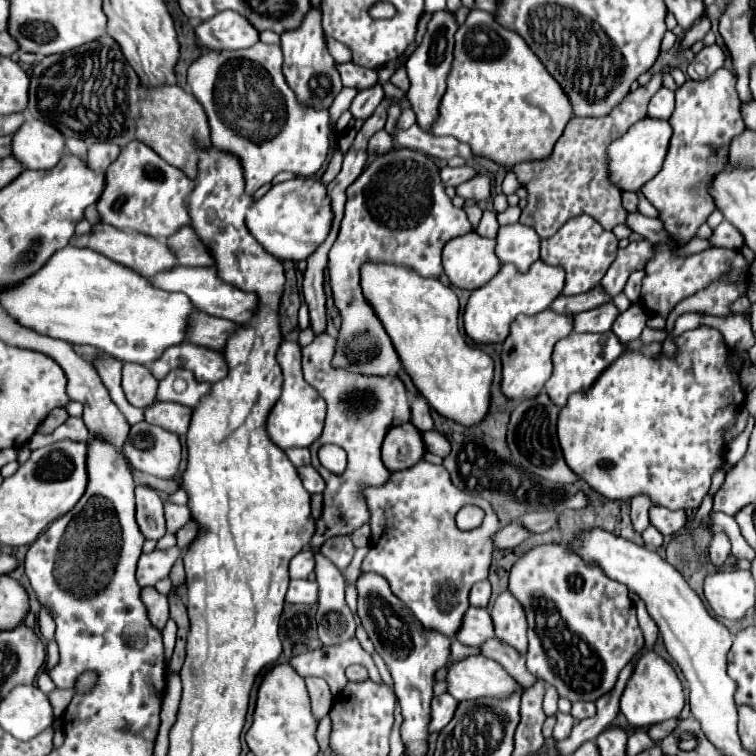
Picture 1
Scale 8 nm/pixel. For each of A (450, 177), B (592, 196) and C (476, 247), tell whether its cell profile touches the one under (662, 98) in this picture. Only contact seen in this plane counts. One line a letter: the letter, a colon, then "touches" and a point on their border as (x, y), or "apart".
A: apart
B: touches (650, 99)
C: apart

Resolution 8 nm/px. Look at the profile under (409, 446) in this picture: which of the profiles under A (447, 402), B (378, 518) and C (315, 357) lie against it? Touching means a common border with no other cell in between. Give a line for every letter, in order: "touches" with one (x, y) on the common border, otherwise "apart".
A: apart
B: touches (407, 468)
C: touches (383, 442)

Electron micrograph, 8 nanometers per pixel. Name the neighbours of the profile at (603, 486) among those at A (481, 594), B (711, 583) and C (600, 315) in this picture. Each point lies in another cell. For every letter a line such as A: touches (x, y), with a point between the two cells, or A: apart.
A: apart
B: apart
C: apart

